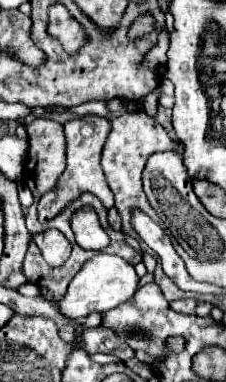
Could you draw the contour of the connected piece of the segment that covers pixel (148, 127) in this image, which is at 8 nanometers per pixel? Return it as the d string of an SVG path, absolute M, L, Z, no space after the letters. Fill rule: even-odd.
M130 112L130 114L124 114L124 116L120 116L120 118L116 118L112 122L112 130L110 130L108 140L104 144L104 150L102 150L102 168L104 168L106 182L108 182L110 190L114 192L114 206L116 206L120 218L122 218L122 232L126 236L137 238L137 234L131 225L132 208L140 208L142 212L149 215L154 221L159 219L148 202L146 194L142 192L142 178L140 176L142 176L146 160L154 152L170 150L172 148L170 144L174 144L174 150L178 150L180 154L184 152L182 144L172 142L168 138L166 130L154 118L150 118L144 112Z

